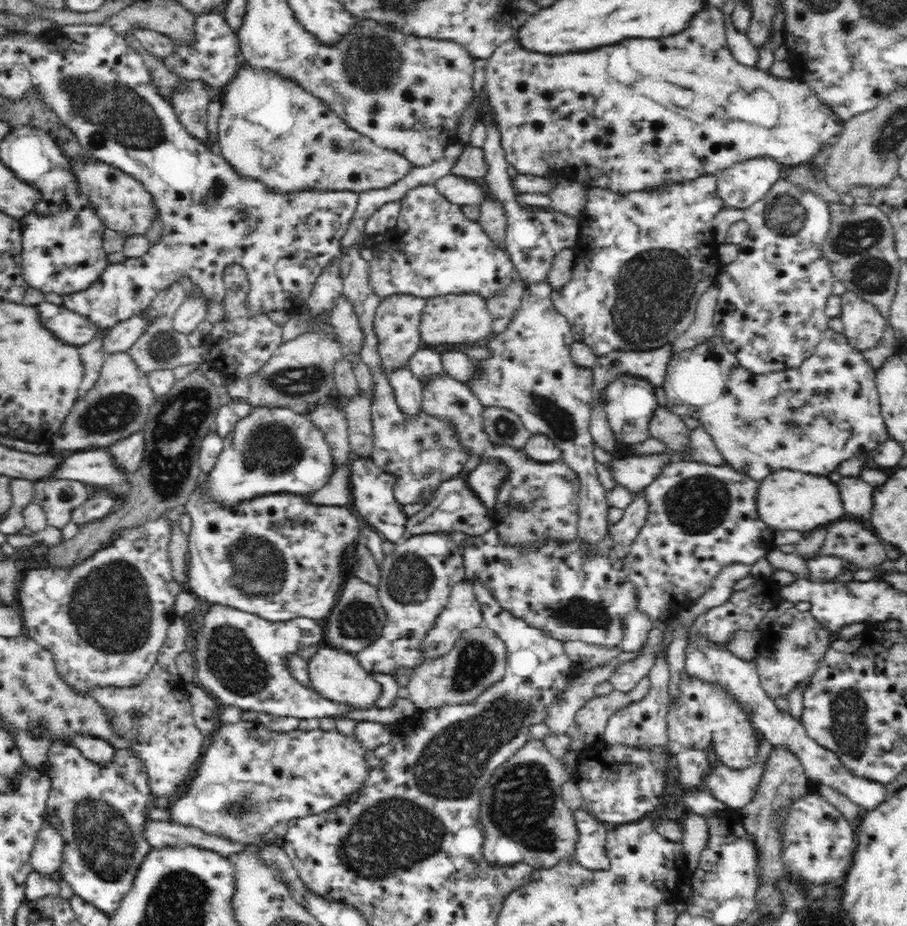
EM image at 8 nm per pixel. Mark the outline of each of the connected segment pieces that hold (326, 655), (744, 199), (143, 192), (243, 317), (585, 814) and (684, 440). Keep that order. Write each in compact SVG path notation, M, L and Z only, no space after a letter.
M321 643L316 654L310 656L310 660L307 661L307 671L312 690L319 692L322 697L356 705L362 709L374 707L373 700L381 691L379 684L360 664L355 654L327 646L325 643Z
M766 157L736 163L715 174L716 194L724 207L744 210L765 195L779 179L781 168Z
M74 161L73 164L74 171L81 180L82 192L90 197L94 209L104 221L106 228L120 231L126 237L145 234L148 226L151 225L151 220L156 216L157 209L153 204L151 194L139 180L102 161L98 163Z
M240 265L225 268L223 284L225 294L221 303L224 318L214 323L212 330L203 338L203 345L207 348L204 361L224 378L235 380L258 375L270 360L273 351L282 344L282 326L270 320L268 313L256 312L250 308L250 281Z
M584 808L574 811L574 819L578 825L578 844L574 850L574 860L586 870L594 872L610 870L610 857L606 853L610 826Z
M657 406L650 417L649 431L652 437L664 441L665 448L674 452L688 450L689 431L680 415L667 407Z

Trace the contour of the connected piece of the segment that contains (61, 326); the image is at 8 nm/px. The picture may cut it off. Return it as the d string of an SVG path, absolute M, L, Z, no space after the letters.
M45 301L36 304L34 308L38 310L44 328L50 330L64 344L79 347L96 338L96 334L104 336L104 332L107 331L92 324L82 314L72 312L63 303L56 305Z

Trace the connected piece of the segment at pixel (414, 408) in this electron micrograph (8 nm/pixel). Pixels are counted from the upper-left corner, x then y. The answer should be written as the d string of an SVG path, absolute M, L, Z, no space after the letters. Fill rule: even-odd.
M407 367L388 375L392 394L400 412L407 418L416 418L422 413L423 381L414 376Z

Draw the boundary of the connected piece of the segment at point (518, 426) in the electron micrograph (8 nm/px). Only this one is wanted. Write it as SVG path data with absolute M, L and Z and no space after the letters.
M498 405L485 407L482 414L484 428L491 441L507 444L514 448L524 448L532 433L522 423L518 413Z

